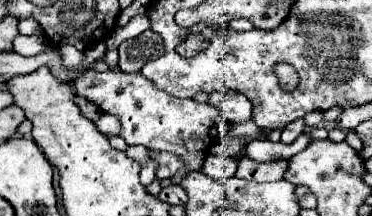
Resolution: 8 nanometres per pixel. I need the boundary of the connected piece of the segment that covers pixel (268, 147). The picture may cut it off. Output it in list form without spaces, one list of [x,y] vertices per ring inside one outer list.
[[[316,128],[312,132],[306,132],[298,136],[292,144],[282,142],[270,142],[270,140],[250,140],[246,144],[246,156],[256,162],[274,162],[274,160],[288,160],[290,156],[298,154],[306,148],[308,140],[324,140],[328,138],[328,131],[323,128]]]

